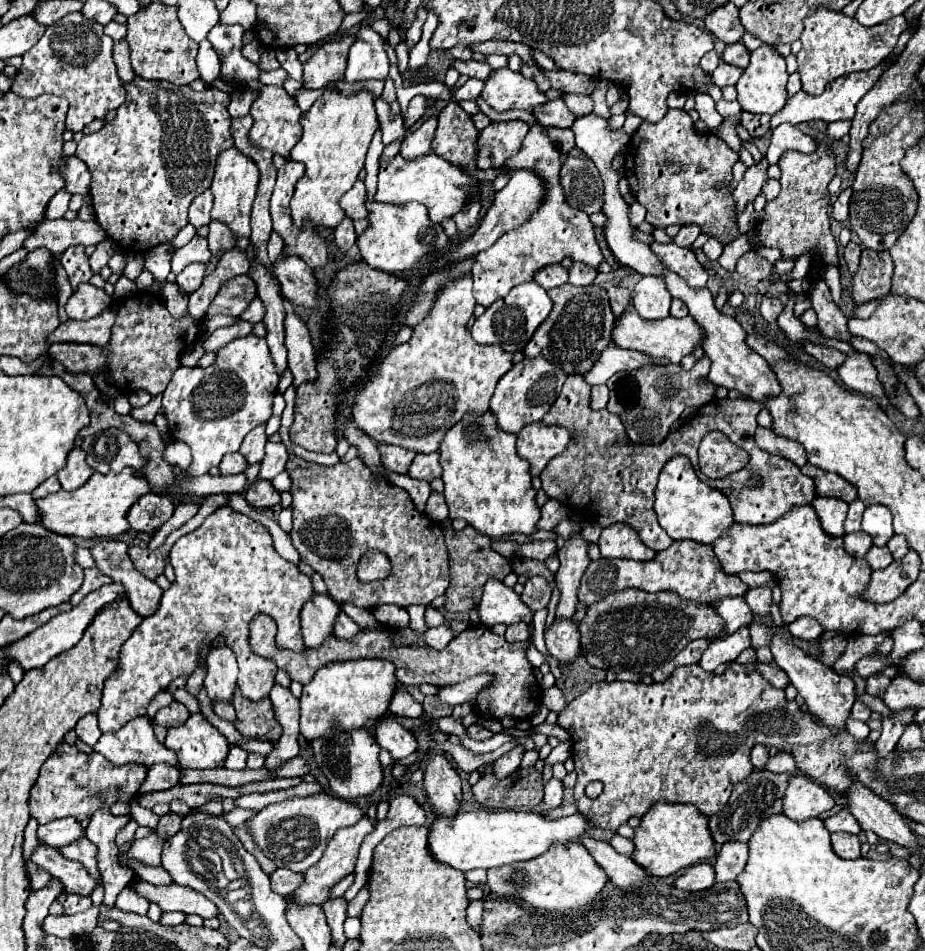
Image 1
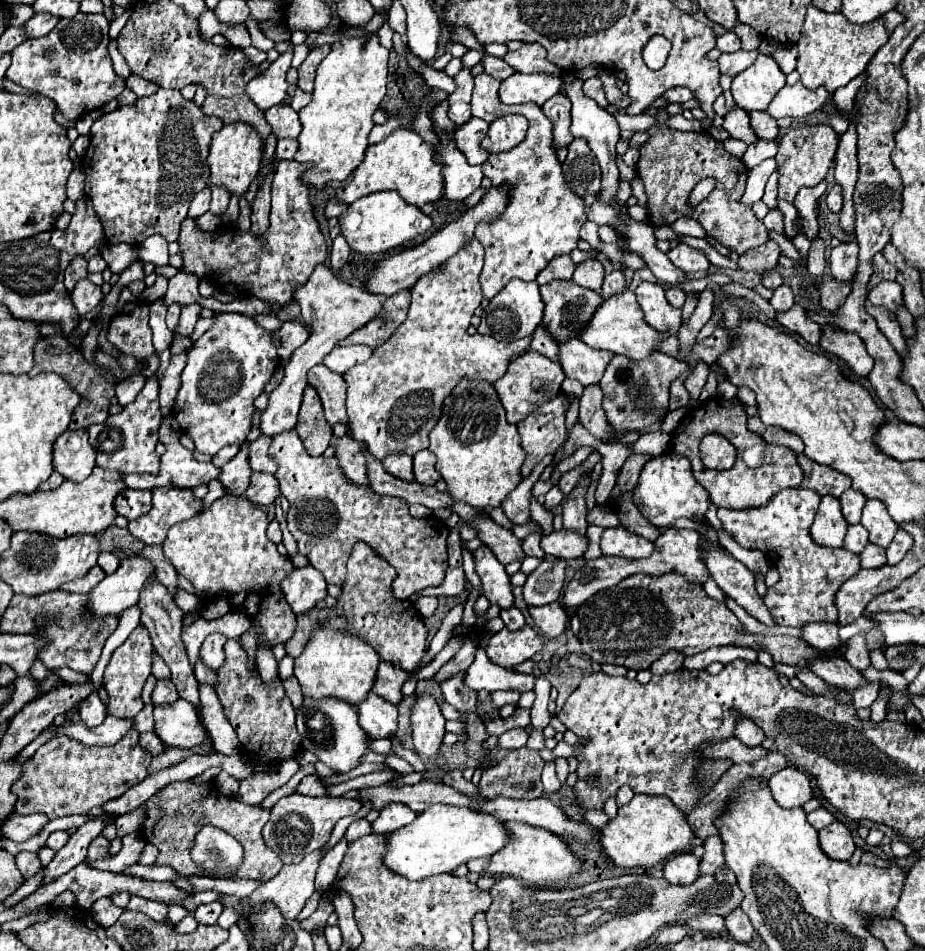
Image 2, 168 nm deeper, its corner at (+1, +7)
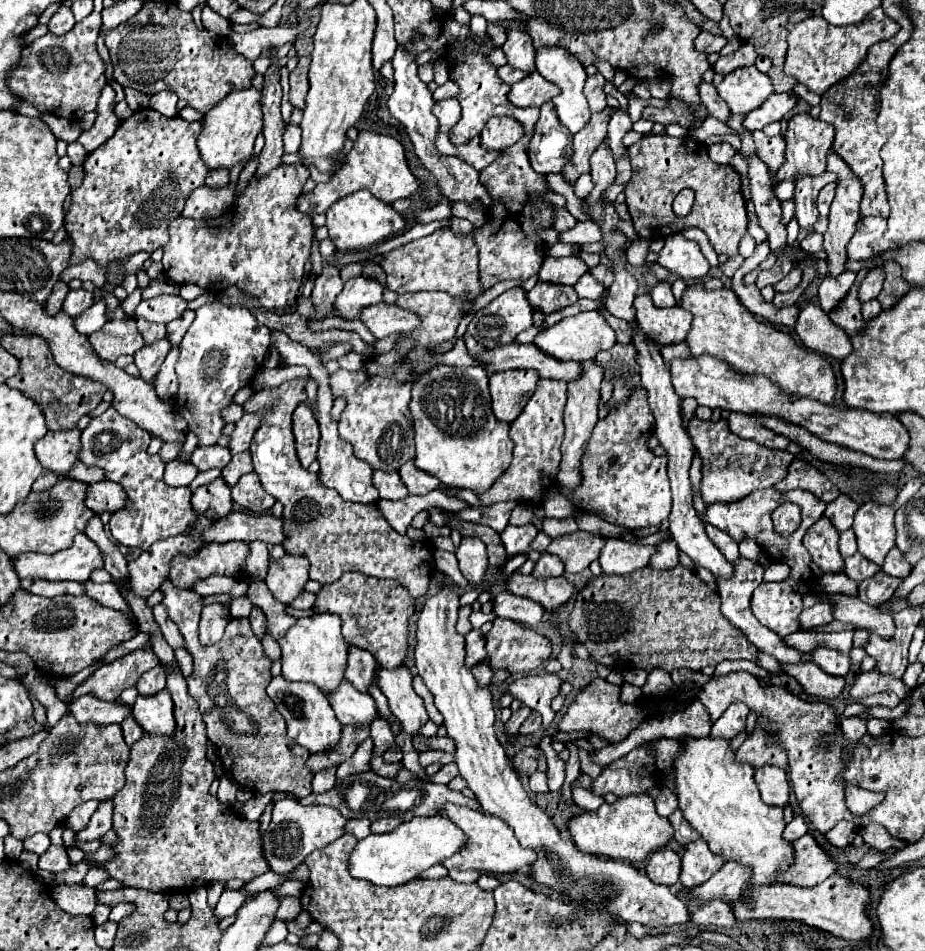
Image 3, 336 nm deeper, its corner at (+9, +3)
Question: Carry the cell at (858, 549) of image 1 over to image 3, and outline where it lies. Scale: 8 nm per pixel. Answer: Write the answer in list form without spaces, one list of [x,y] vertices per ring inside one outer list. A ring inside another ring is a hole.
[[[848,529],[840,535],[840,541],[838,541],[838,549],[840,549],[840,555],[846,559],[850,555],[856,553],[856,537],[854,537],[854,531]]]

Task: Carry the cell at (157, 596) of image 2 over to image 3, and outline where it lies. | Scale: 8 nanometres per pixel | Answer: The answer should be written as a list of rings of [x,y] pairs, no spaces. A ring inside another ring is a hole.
[[[178,669],[168,673],[166,689],[172,693],[174,699],[176,731],[170,737],[144,733],[130,747],[126,785],[112,799],[112,829],[118,833],[118,845],[114,847],[114,857],[110,861],[92,861],[90,867],[102,867],[108,877],[118,879],[122,887],[136,887],[154,893],[190,893],[192,889],[218,879],[242,879],[248,883],[270,869],[260,851],[258,823],[246,821],[230,805],[222,805],[220,801],[216,801],[216,797],[208,793],[208,785],[212,785],[216,775],[212,763],[206,759],[208,737],[206,727],[202,725],[202,715],[198,713],[198,703],[190,697],[186,689],[186,679]]]

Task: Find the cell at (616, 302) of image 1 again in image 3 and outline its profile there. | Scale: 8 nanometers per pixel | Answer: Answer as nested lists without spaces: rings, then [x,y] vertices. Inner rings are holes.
[[[602,261],[600,265],[596,265],[594,269],[590,269],[590,273],[592,273],[602,285],[606,285],[606,287],[610,287],[610,285],[614,283],[614,271],[612,271],[612,267],[610,267],[608,261]]]

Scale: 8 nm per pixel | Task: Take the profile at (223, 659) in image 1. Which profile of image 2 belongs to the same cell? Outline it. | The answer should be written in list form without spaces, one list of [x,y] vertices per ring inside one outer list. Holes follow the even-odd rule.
[[[212,633],[204,639],[204,643],[200,647],[200,659],[212,671],[218,671],[226,663],[226,653],[224,653],[226,641],[228,639],[222,633]]]

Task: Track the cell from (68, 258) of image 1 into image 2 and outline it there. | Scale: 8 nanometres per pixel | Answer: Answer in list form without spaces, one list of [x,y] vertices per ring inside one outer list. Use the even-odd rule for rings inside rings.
[[[84,255],[74,257],[74,259],[70,261],[70,265],[66,267],[66,289],[72,291],[74,285],[76,285],[80,279],[84,279],[86,275],[88,275],[88,271],[86,271],[86,259],[84,259]]]

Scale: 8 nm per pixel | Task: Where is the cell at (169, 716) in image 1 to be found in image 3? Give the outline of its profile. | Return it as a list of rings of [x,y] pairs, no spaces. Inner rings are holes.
[[[160,665],[142,673],[136,683],[136,689],[140,695],[154,695],[154,693],[162,691],[164,687],[166,687],[166,673]]]

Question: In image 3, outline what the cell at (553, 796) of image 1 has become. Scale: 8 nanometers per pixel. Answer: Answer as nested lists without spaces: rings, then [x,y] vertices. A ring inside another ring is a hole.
[[[536,771],[536,773],[530,777],[530,789],[532,789],[534,793],[546,793],[546,791],[548,791],[548,785],[546,785],[546,773]]]

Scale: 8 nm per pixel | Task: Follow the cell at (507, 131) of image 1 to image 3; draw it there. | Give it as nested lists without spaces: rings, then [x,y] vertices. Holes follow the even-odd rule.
[[[492,117],[480,135],[486,149],[508,149],[524,135],[524,127],[512,117]]]

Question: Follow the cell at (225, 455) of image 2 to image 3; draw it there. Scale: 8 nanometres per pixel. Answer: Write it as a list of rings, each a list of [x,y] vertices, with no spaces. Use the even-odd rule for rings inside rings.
[[[210,445],[210,447],[196,447],[190,463],[196,465],[200,471],[208,471],[214,467],[218,467],[218,469],[226,467],[230,459],[232,459],[230,451],[226,451],[220,445]]]

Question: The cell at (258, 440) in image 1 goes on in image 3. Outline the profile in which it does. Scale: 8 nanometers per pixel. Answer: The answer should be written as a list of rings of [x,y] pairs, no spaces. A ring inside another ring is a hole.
[[[218,477],[216,481],[202,485],[192,495],[192,509],[196,515],[204,515],[208,519],[222,519],[232,509],[230,487]]]

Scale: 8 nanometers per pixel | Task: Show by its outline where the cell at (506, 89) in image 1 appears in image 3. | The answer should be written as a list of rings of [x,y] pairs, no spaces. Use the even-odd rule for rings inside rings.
[[[534,71],[530,77],[512,85],[510,101],[518,107],[530,107],[530,105],[540,107],[542,103],[550,101],[558,93],[560,93],[560,89],[554,83],[546,81],[538,71]]]

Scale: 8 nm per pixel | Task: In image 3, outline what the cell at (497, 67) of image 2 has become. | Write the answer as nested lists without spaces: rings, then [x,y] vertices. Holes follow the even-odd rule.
[[[504,65],[504,67],[498,67],[498,77],[508,83],[508,85],[514,85],[518,81],[522,81],[524,77],[528,77],[528,73],[522,73],[520,69],[514,69],[510,65]]]

